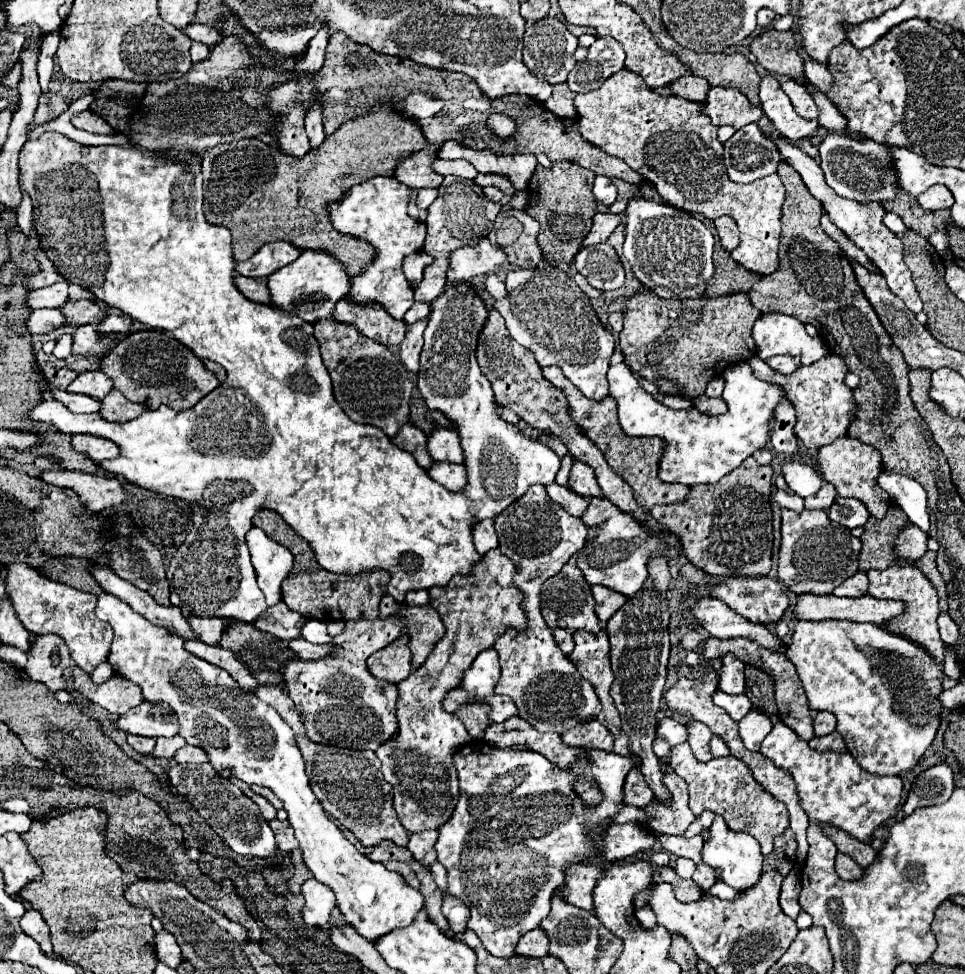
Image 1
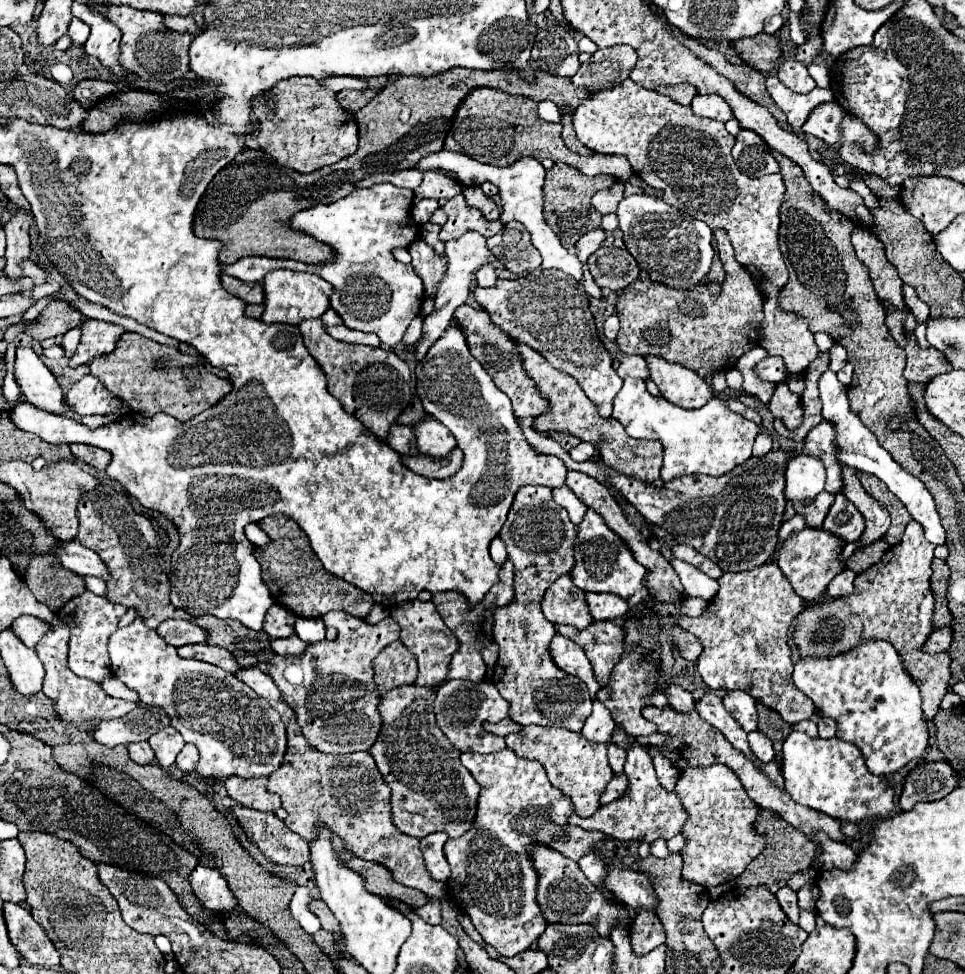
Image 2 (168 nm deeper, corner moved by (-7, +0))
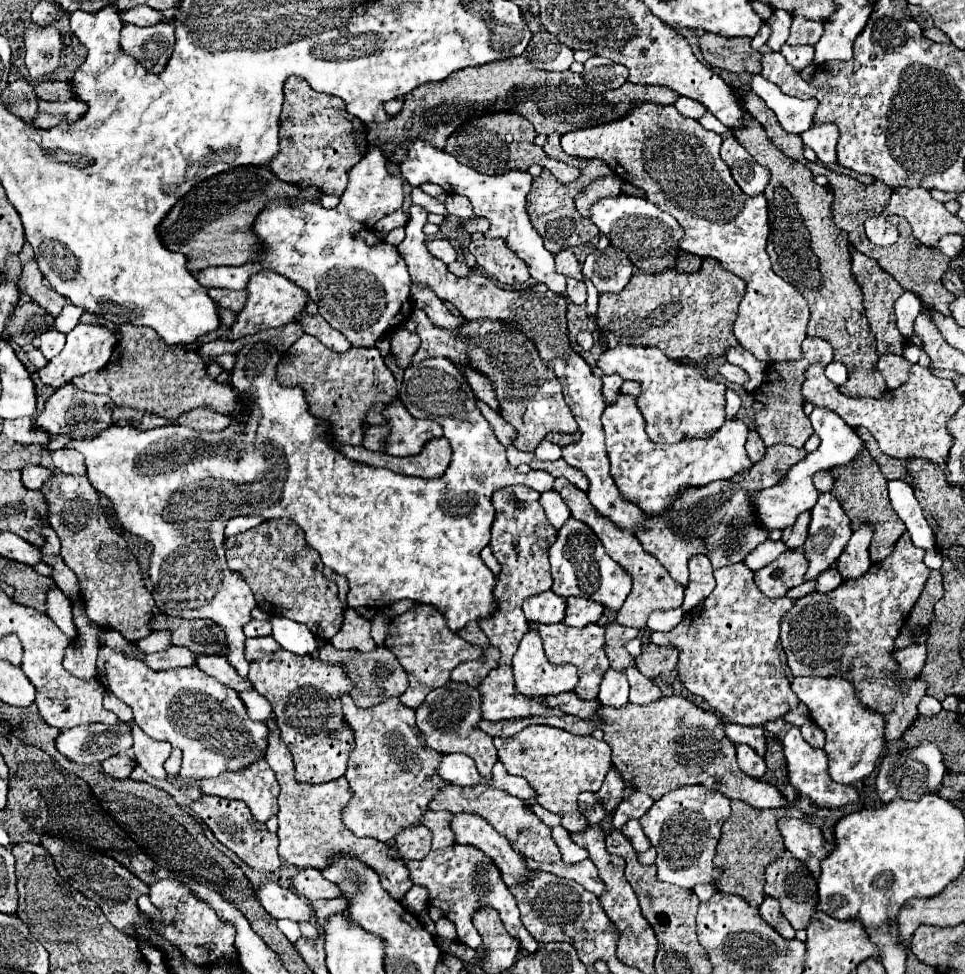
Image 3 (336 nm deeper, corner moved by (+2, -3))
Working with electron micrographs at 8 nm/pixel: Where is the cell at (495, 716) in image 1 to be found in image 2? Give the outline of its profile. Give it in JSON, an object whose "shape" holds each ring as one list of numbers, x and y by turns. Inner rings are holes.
{"shape":[[449,680,445,682,439,690,437,690,437,698,435,698,435,716,437,716,437,724,443,730,443,734,451,740,451,744,455,744,457,750,461,752,481,752,481,754,489,754,495,750,503,750,505,748,505,740,489,734,483,730,483,722,497,723,505,718,509,718,509,706,507,702,499,696,499,690,491,684,491,682,467,682,467,680]]}

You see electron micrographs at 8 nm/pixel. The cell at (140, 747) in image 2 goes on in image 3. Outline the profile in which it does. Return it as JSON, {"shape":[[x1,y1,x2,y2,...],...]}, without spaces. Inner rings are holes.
{"shape":[[124,753,114,755,114,757,106,759,106,761,102,761,100,767,102,767,102,773,112,777,112,779,126,779,130,775,130,771,132,771,130,757,124,755]]}

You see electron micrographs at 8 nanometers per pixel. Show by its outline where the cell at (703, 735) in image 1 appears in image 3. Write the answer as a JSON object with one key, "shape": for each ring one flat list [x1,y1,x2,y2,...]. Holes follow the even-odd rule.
{"shape":[[634,665,626,667,624,673,630,681,630,703,646,705,646,703,658,701,662,697,662,691,656,687,656,683,646,679,644,675,640,675,640,671]]}

